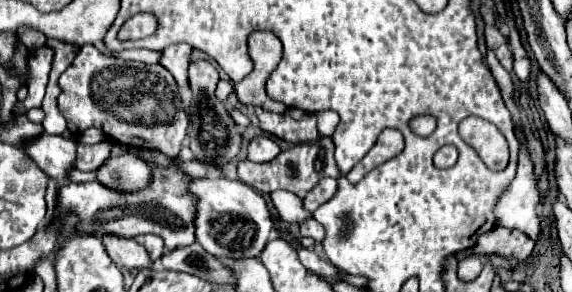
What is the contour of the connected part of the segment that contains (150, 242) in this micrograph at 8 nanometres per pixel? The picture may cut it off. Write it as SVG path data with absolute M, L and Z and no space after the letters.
M151 233L149 235L137 235L135 241L141 243L149 251L153 261L157 261L163 255L163 239L159 235L151 235Z

